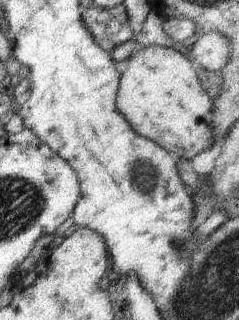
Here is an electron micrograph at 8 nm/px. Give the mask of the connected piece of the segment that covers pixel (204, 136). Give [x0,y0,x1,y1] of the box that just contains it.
[118,45,215,160]

